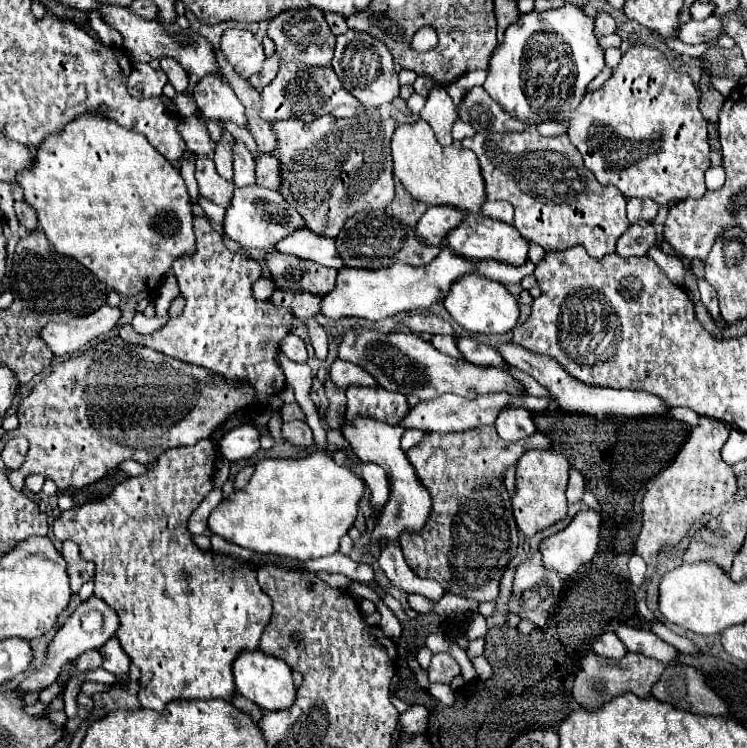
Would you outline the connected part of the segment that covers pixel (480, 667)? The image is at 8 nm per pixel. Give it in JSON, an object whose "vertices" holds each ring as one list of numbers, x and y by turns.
{"vertices":[[484,656,472,660,472,664,474,664,474,668,476,668,480,680,488,680,488,678,492,676,492,668,490,668,490,664,488,664,488,660,486,660]]}

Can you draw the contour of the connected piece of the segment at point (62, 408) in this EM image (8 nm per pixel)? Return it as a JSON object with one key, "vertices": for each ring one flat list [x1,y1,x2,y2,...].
{"vertices":[[110,340,100,342,84,354,58,364,26,398,20,400,16,412,20,426,14,434,24,434,30,442,30,450,26,462,18,470,6,470,10,484,16,490,24,488,28,474,42,474,64,490,94,484,108,472,116,470,124,460,136,460,142,464,154,462,172,446,192,446,202,438,210,438,210,434,232,412,246,408,254,398,254,390,248,384,226,384,226,380,210,376,204,368,168,358,150,348,136,348,132,356,128,356,126,350,126,344,118,346]]}

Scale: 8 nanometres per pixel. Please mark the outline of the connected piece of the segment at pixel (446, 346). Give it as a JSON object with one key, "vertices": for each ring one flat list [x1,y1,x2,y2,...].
{"vertices":[[432,336,430,344,434,344,434,348,440,350,440,352,444,352,444,354,462,358,460,352,458,352,458,348,456,348,456,338,454,336]]}

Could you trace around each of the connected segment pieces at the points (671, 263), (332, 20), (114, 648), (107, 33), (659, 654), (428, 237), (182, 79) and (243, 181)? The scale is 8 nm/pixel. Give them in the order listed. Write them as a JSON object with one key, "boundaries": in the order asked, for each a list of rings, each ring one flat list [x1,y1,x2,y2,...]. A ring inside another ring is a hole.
{"boundaries":[[[652,247,647,255,652,258,668,279,677,286,682,286,685,278,685,270,681,259,676,256,664,254,660,248]],[[328,12,328,14,324,14,324,16,326,16,326,22,330,24,334,36,340,36,340,34,344,34,344,32,348,30,348,28,346,28,346,22,344,22,344,16,338,16,338,14,334,14,334,12]],[[110,638,102,648,100,648,102,656,104,656,104,668,108,672,112,672,116,676,116,686,126,688,128,684,128,668,130,668,130,658,128,654,122,650,122,646,118,644,116,638]],[[90,12,90,26,92,26,92,30,98,34,98,38,100,38,100,42,102,44,106,44,106,46,122,46,122,36,114,30,114,28,110,28,102,18,100,18,100,14,98,12]],[[622,624,614,630,614,634,624,642,624,646,630,652,640,652,640,654,652,656,660,662,672,662,678,654,674,646,666,644,656,634,652,634,650,630,636,630,636,628,630,628,630,626]],[[430,206,418,220,414,232,416,238,428,246,442,246,442,240,452,232,464,218,464,212,450,206]],[[160,60,160,68,168,74,168,82,178,90,178,92,188,92,188,76,184,68,176,60]],[[234,140,232,144,232,168,234,168,234,184,238,186,254,184,254,158,250,150,238,140]]]}

